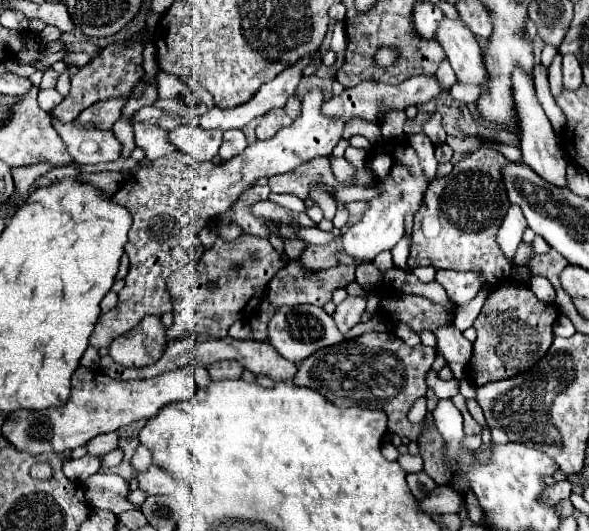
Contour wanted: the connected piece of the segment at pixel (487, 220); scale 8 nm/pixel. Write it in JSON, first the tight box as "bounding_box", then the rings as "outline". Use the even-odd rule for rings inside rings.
{"bounding_box":[409,147,535,285],"outline":[[[479,147],[453,165],[453,171],[445,177],[437,177],[429,183],[423,205],[413,219],[409,265],[431,265],[435,269],[475,271],[485,277],[485,283],[497,285],[511,275],[513,267],[527,265],[535,251],[531,243],[519,243],[513,259],[505,257],[495,235],[509,209],[507,189],[503,185],[503,165],[507,165],[497,149]]]}

